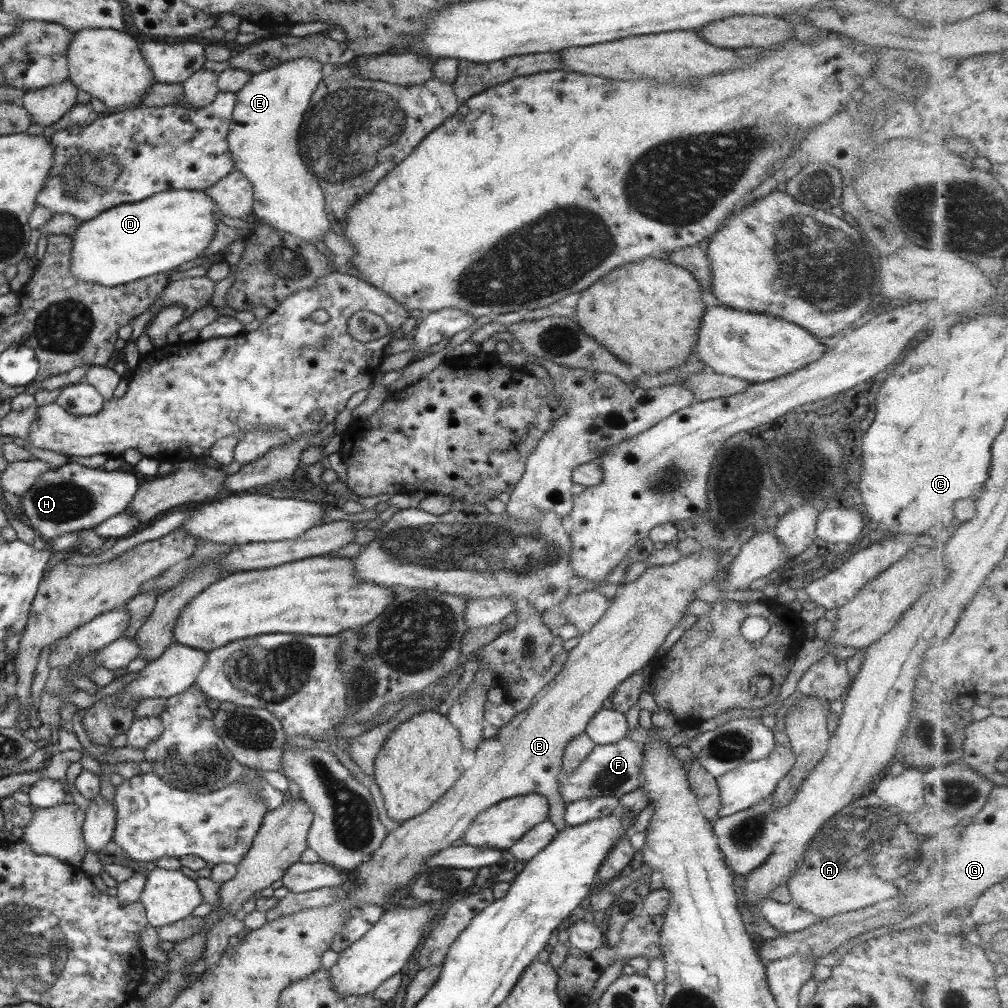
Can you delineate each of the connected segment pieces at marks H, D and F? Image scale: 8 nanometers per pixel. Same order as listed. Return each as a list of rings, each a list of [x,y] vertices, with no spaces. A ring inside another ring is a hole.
[[[69,462],[37,477],[34,486],[21,497],[24,518],[49,545],[63,534],[94,528],[107,518],[128,510],[138,492],[139,483],[138,474],[128,468],[106,471]]]
[[[186,189],[158,192],[138,203],[115,205],[92,220],[81,221],[78,230],[71,237],[73,245],[70,272],[82,282],[108,287],[128,285],[153,275],[167,274],[185,262],[196,260],[210,246],[216,234],[216,211],[216,201],[208,193]]]
[[[624,737],[613,744],[596,745],[586,760],[582,761],[582,765],[574,768],[574,773],[566,775],[564,770],[560,771],[558,792],[566,803],[598,796],[614,796],[619,800],[624,794],[634,792],[641,786],[642,765],[644,765],[642,747],[629,737]]]

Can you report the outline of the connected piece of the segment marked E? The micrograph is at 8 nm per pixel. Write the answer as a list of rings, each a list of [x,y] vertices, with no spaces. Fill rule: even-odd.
[[[296,57],[265,72],[253,74],[248,84],[236,93],[236,104],[227,136],[235,162],[234,170],[242,172],[253,184],[253,214],[256,218],[277,230],[288,232],[310,243],[323,240],[324,234],[331,230],[331,224],[325,211],[322,187],[304,164],[300,156],[298,139],[313,92],[320,87],[323,78],[324,63],[310,57]]]

